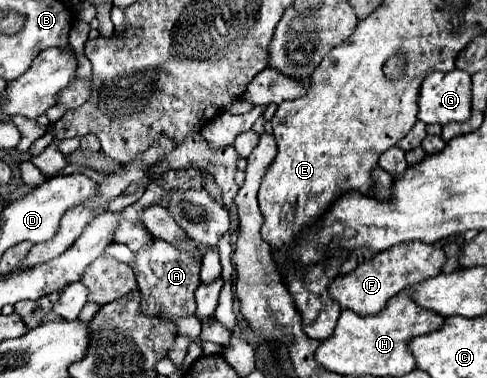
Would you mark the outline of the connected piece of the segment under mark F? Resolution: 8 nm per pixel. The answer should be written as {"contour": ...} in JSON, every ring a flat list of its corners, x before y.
{"contour":[[419,241,397,245,397,247,391,247,387,251,377,253,369,263,361,263,355,271,351,271,347,275,337,275,329,283,327,291,341,305,341,309,351,309,359,315,365,315,365,313,375,315,401,289,405,289,409,285,423,283,425,279,439,275,445,261,447,261,447,255,439,247,425,245,425,243,419,243]]}

